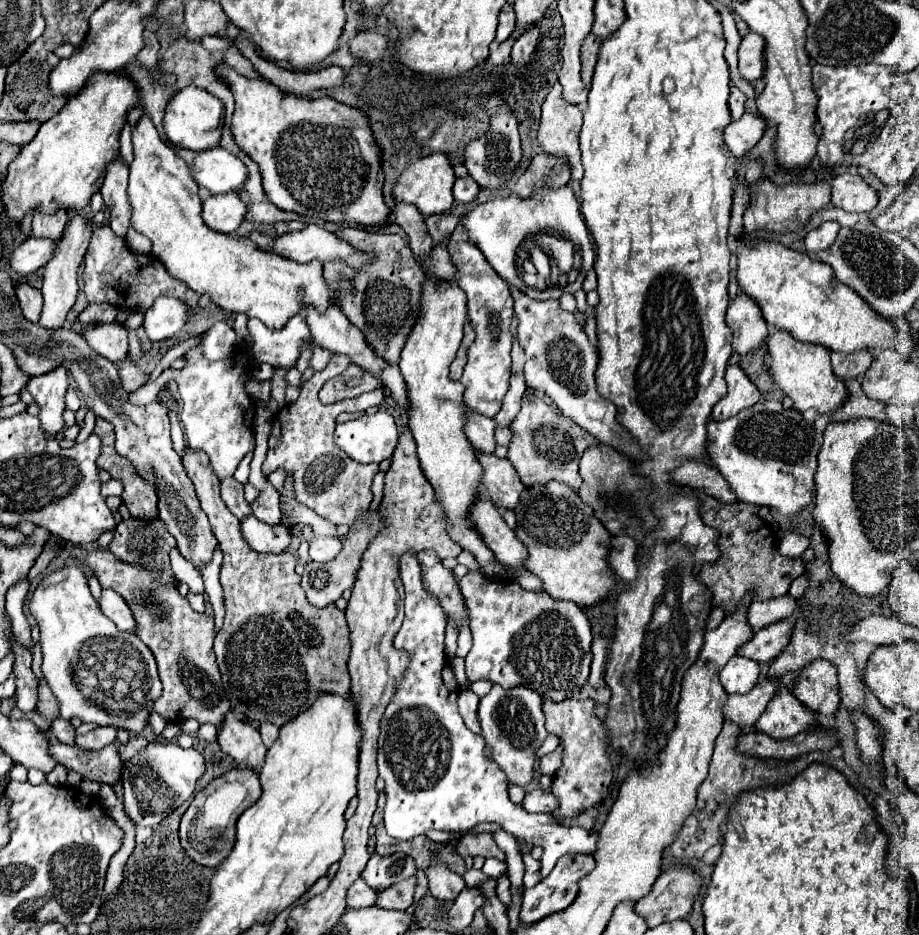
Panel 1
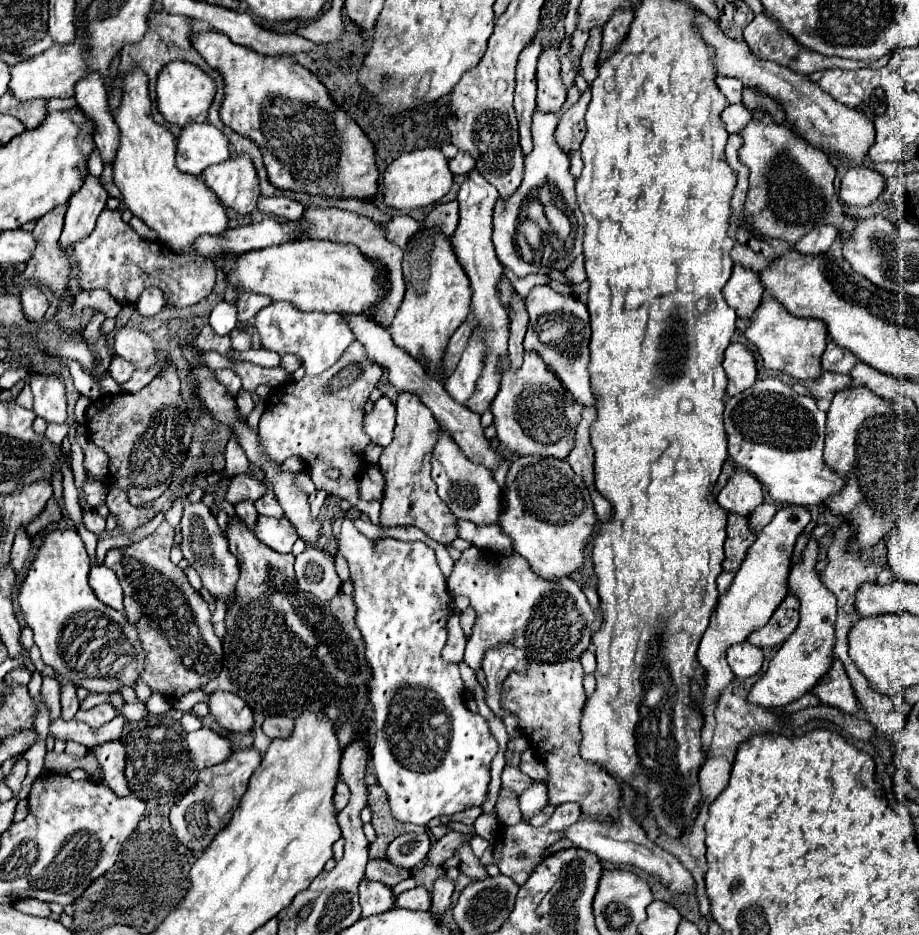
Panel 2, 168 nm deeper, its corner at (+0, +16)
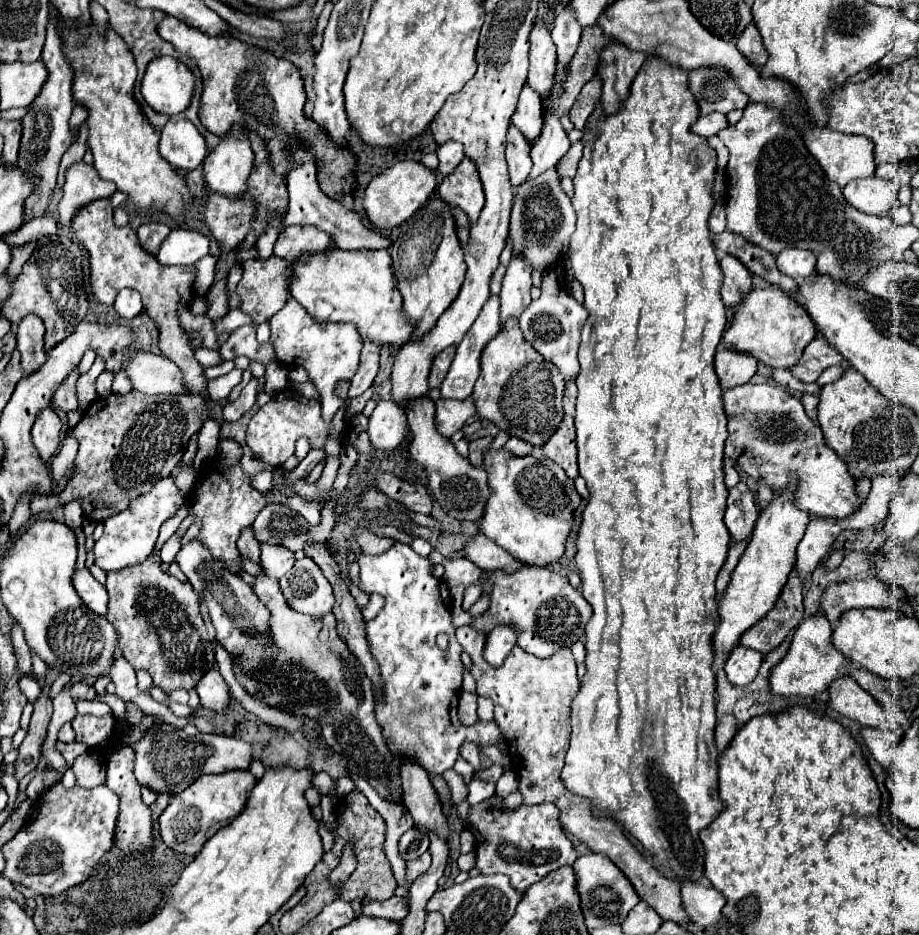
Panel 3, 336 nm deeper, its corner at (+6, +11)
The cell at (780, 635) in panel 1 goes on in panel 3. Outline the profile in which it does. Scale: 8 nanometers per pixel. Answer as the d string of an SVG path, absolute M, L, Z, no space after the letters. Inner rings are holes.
M792 571L772 611L740 637L740 645L756 649L762 655L778 647L784 641L784 637L800 625L804 617L802 601L802 581L798 581L798 573Z

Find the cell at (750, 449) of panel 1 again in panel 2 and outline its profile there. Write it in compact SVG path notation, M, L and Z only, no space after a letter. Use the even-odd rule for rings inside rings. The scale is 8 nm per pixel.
M776 378L756 380L752 388L726 398L724 428L728 434L730 460L734 462L736 468L752 472L752 476L756 476L756 480L760 480L770 490L770 498L774 502L796 504L796 506L818 506L844 488L844 478L838 476L838 472L834 472L832 468L828 468L822 458L824 438L826 438L824 424L826 424L826 412L822 410L818 412L814 398L796 394L788 384Z

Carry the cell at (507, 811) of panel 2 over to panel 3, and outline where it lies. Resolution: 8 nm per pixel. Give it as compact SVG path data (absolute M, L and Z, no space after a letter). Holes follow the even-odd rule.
M462 745L462 757L474 767L476 773L480 773L484 769L480 763L480 749L476 745Z

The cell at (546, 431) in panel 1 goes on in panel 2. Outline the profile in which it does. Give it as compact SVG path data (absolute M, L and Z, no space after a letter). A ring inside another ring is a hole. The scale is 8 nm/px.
M526 352L524 362L518 370L510 368L510 358L500 358L500 390L492 400L494 428L500 444L514 456L554 456L564 460L572 450L574 430L580 422L582 406L572 398L572 394L562 386L554 372L548 370L544 360L536 352Z

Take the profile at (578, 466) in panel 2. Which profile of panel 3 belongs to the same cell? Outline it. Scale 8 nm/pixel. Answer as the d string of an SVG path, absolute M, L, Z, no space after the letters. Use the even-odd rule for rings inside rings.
M566 383L564 389L564 419L554 437L544 445L542 453L544 457L558 463L570 479L576 479L578 473L578 461L576 461L576 431L574 431L574 411L576 411L576 383Z

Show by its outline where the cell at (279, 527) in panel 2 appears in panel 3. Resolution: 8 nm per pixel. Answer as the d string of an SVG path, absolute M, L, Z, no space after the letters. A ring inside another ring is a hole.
M262 543L260 545L260 565L270 577L280 579L284 573L288 573L294 565L294 553L290 549L284 549L282 545Z

